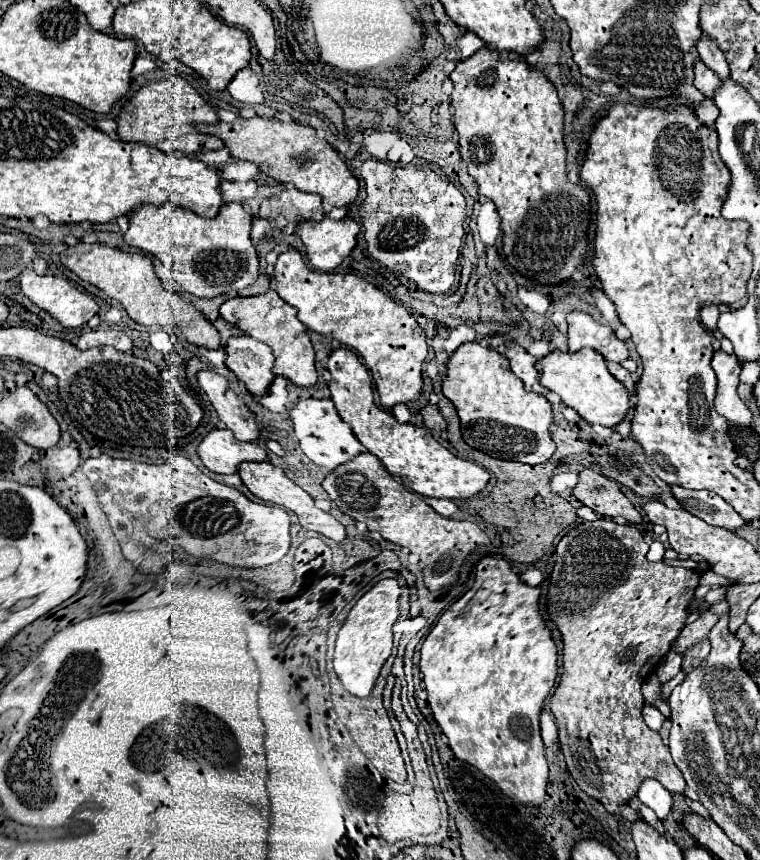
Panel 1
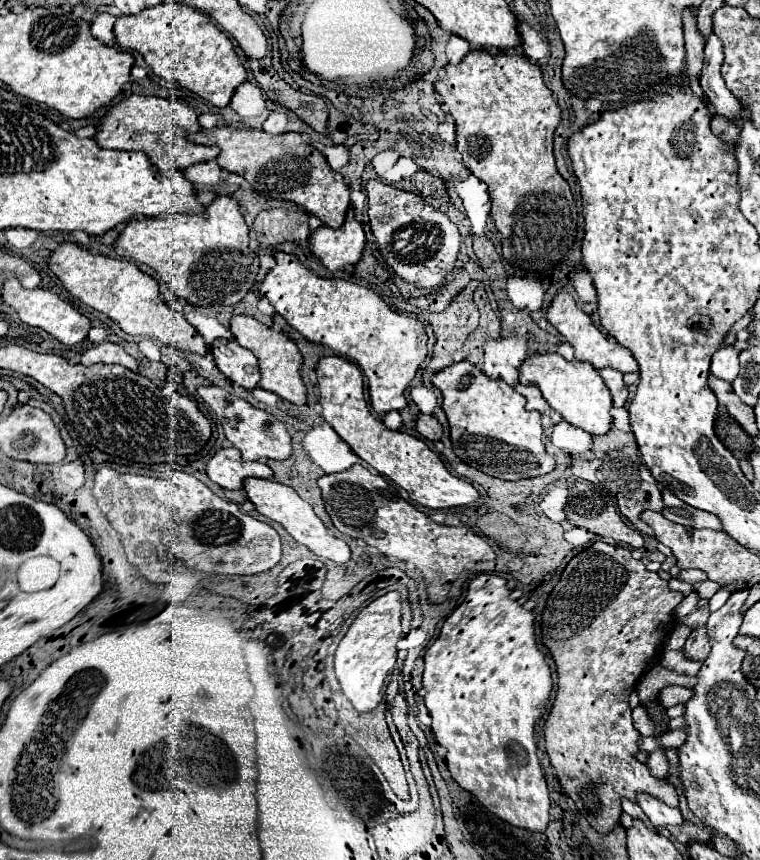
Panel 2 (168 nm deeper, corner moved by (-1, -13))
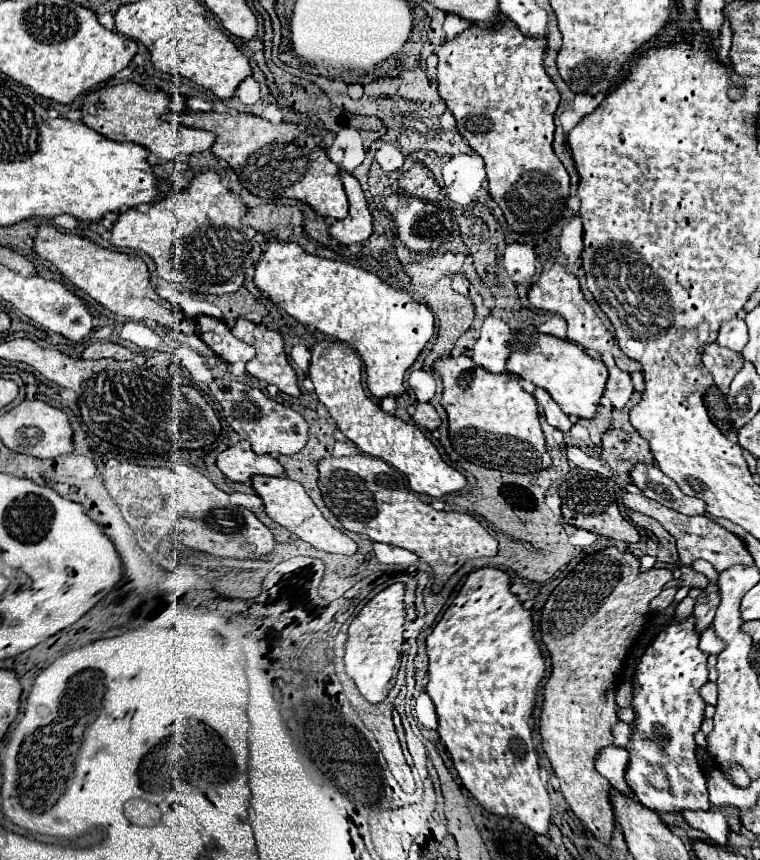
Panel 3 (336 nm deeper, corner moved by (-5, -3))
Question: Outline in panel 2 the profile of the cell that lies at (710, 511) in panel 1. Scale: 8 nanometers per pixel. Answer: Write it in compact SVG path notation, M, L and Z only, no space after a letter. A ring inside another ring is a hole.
M663 491L663 503L665 503L663 515L669 521L675 521L675 523L685 525L685 527L693 527L693 529L723 531L721 519L717 519L713 513L705 513L701 509L693 509L691 505L687 505L681 499L673 497L669 491Z

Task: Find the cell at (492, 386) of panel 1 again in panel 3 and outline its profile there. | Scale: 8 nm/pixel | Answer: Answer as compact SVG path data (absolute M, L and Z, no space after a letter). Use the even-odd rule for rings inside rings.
M447 357L433 365L443 381L441 405L449 419L449 441L463 459L499 471L535 473L551 467L551 455L545 449L545 435L539 425L537 401L515 377L507 373L489 373L469 357Z

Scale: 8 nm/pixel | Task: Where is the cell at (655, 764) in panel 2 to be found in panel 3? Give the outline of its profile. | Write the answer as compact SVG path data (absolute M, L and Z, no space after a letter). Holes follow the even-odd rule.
M691 615L685 621L673 619L647 645L633 675L631 707L635 711L635 721L631 725L631 741L625 745L625 749L629 749L629 765L625 769L625 777L639 803L653 811L677 813L681 809L709 809L707 779L695 757L695 733L699 731L705 719L705 701L701 699L699 689L707 683L709 655L703 653L697 645L699 633L695 631L695 617Z

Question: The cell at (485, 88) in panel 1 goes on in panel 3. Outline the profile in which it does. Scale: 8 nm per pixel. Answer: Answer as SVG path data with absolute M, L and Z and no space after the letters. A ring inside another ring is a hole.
M503 17L493 29L479 25L467 27L455 39L445 39L435 49L439 59L439 95L455 117L459 133L467 139L471 149L483 157L489 193L503 209L509 229L519 233L527 233L527 225L553 225L553 221L561 217L569 195L569 173L551 147L555 131L553 115L559 105L559 91L543 67L545 47L545 39L523 35L513 21Z

